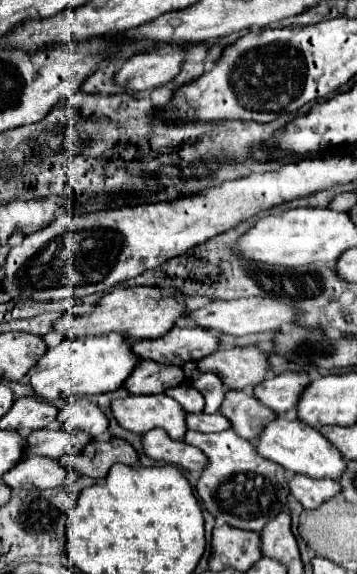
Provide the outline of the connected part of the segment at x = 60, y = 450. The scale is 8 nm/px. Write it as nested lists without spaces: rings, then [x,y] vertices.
[[[37,429],[27,437],[27,455],[41,455],[59,459],[69,453],[81,453],[85,445],[89,445],[91,437],[85,437],[85,433],[65,433],[63,429]]]

